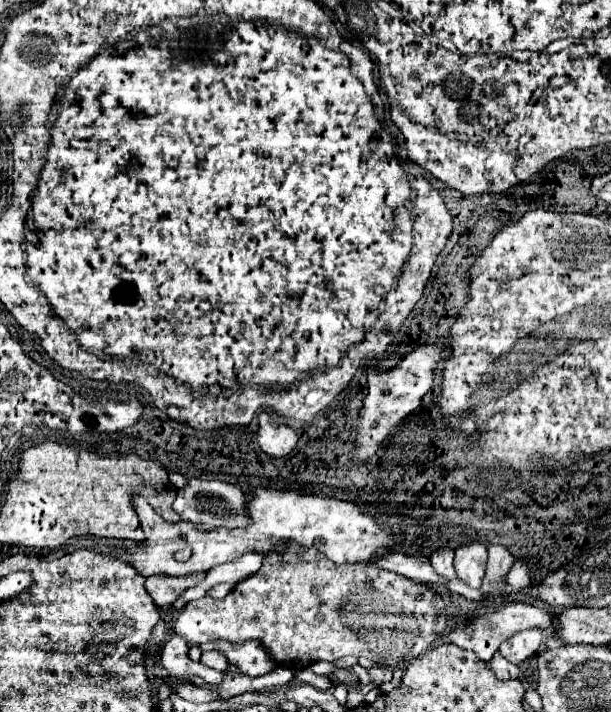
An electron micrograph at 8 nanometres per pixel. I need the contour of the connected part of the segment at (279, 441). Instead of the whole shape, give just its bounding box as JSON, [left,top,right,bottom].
[257,411,297,457]

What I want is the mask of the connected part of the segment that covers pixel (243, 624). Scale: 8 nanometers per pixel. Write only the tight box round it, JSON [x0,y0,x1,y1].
[175,542,447,669]

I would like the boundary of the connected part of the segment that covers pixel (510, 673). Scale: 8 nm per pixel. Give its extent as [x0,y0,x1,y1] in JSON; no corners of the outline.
[487,653,523,679]

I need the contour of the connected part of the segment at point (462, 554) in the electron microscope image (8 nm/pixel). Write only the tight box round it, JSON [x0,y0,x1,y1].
[455,539,487,589]

